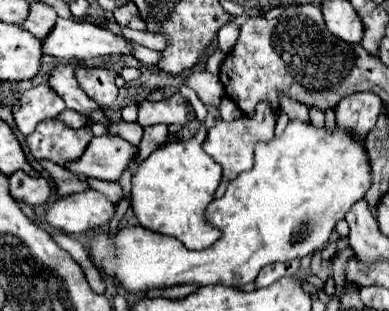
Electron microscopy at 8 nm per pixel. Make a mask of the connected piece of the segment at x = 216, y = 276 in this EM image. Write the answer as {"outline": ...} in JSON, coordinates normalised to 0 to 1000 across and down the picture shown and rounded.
{"outline":[[[746,389],[740,408],[735,408],[735,421],[730,421],[730,434],[725,434],[720,447],[699,447],[694,460],[668,460],[668,466],[658,466],[658,524],[653,524],[653,537],[648,537],[643,550],[617,556],[602,582],[591,582],[586,601],[581,601],[581,621],[576,621],[566,640],[550,640],[550,646],[530,666],[530,685],[524,685],[524,691],[530,691],[530,711],[571,749],[566,768],[560,768],[550,788],[540,788],[535,801],[519,801],[519,807],[494,807],[494,801],[478,801],[478,794],[468,788],[468,775],[458,775],[458,768],[447,768],[447,762],[432,762],[432,756],[386,743],[386,736],[365,730],[365,723],[319,723],[319,730],[308,730],[298,749],[278,749],[278,743],[267,743],[267,736],[247,736],[247,743],[242,743],[242,762],[231,768],[231,788],[226,788],[226,826],[231,826],[237,852],[257,871],[257,884],[262,884],[267,897],[298,904],[298,910],[303,910],[308,923],[319,923],[329,942],[365,942],[365,949],[370,949],[370,942],[380,942],[380,936],[396,936],[396,929],[432,929],[432,923],[447,923],[447,916],[504,916],[504,923],[519,923],[519,916],[545,916],[545,910],[576,910],[576,916],[586,916],[586,923],[622,923],[622,916],[653,904],[658,884],[663,884],[663,871],[668,871],[674,859],[694,852],[694,846],[710,846],[710,839],[735,846],[735,839],[751,839],[751,833],[776,833],[776,826],[787,826],[787,820],[797,820],[797,814],[812,814],[812,807],[833,801],[833,788],[843,781],[848,749],[853,749],[864,711],[869,711],[869,704],[884,704],[895,666],[905,666],[905,653],[915,653],[915,640],[931,640],[931,633],[936,633],[936,621],[946,614],[946,588],[951,588],[946,505],[941,505],[931,466],[925,466],[905,434],[874,421],[869,408],[864,408],[859,428],[848,428],[848,421],[838,421],[838,415],[812,415],[812,408],[802,408],[802,402],[792,402],[792,395],[776,395],[776,389]]]}

